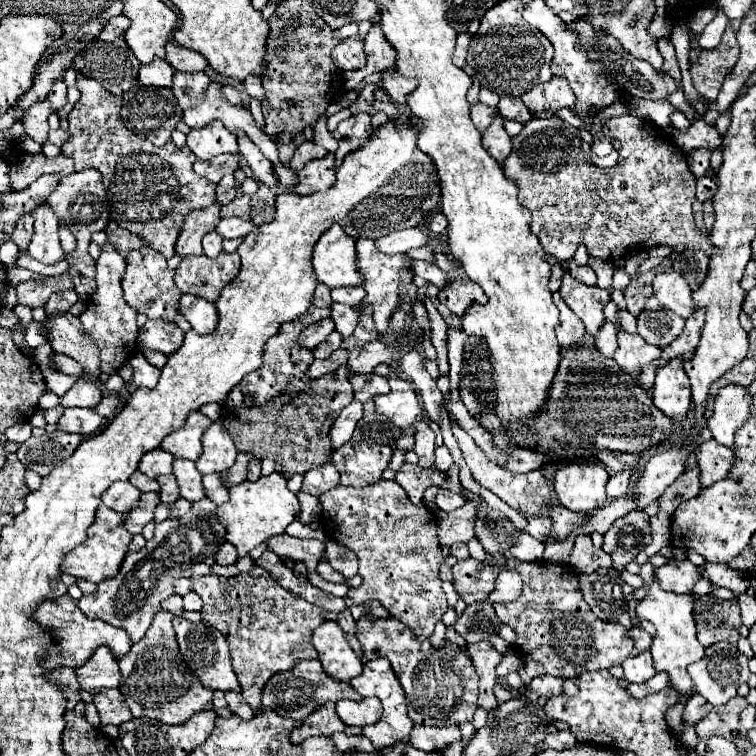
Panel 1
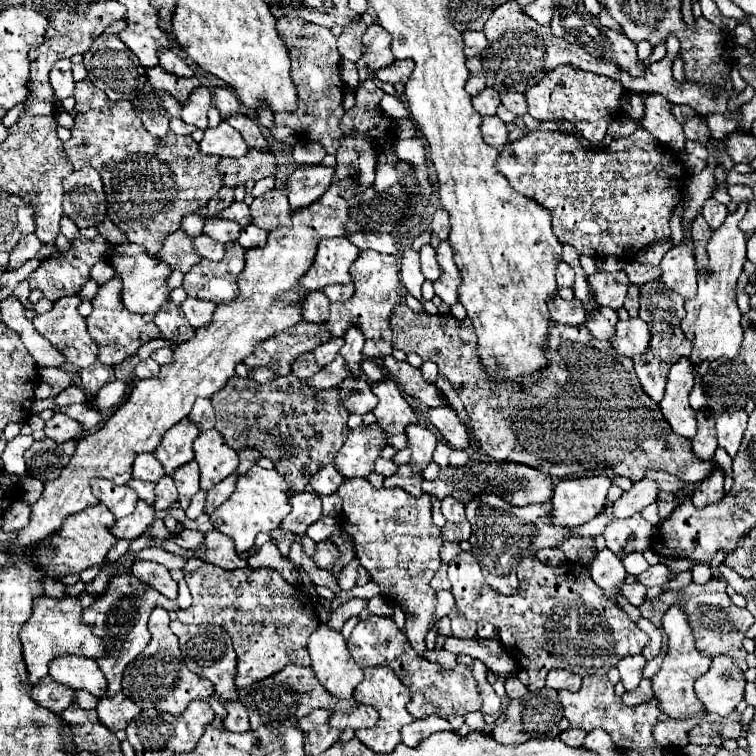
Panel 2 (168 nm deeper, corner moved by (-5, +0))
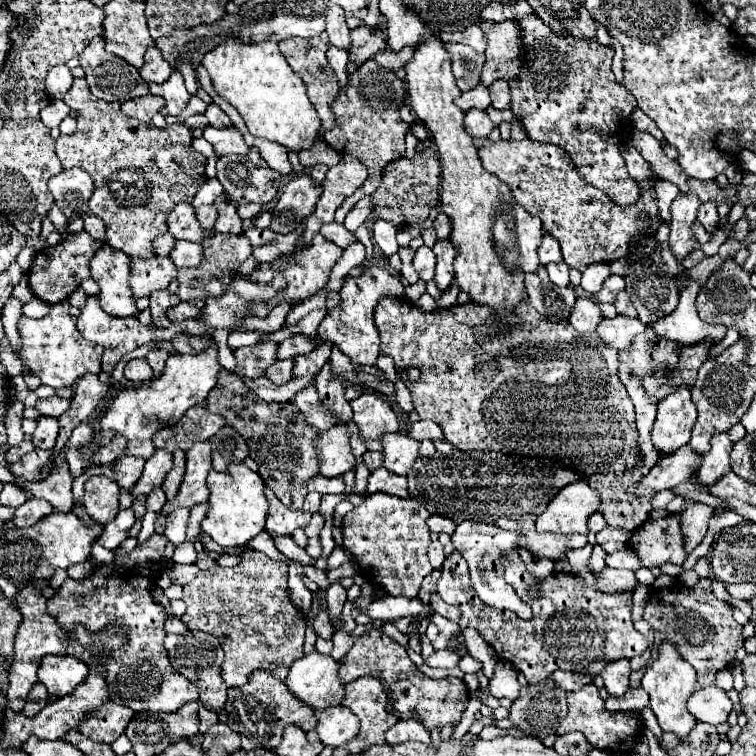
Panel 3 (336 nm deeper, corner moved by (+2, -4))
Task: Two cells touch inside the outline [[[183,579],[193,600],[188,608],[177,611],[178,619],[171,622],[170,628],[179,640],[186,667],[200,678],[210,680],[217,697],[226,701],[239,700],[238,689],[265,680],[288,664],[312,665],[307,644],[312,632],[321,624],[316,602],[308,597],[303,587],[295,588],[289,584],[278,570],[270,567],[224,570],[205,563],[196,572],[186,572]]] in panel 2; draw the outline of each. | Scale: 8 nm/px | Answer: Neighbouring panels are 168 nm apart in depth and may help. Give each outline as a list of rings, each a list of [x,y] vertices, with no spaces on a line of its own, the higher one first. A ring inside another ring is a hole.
[[[205,563],[196,572],[186,572],[183,579],[190,589],[193,600],[188,608],[177,611],[177,620],[183,624],[222,626],[228,632],[237,656],[235,683],[239,689],[269,678],[288,664],[302,667],[312,665],[307,644],[312,632],[321,624],[315,608],[316,602],[308,597],[303,587],[295,588],[289,584],[278,570],[270,567],[224,570]]]
[[[174,620],[170,624],[173,634],[179,640],[180,651],[186,667],[200,678],[207,678],[214,685],[215,695],[226,701],[239,700],[235,683],[237,674],[237,656],[228,632],[222,626],[205,624],[183,624]]]

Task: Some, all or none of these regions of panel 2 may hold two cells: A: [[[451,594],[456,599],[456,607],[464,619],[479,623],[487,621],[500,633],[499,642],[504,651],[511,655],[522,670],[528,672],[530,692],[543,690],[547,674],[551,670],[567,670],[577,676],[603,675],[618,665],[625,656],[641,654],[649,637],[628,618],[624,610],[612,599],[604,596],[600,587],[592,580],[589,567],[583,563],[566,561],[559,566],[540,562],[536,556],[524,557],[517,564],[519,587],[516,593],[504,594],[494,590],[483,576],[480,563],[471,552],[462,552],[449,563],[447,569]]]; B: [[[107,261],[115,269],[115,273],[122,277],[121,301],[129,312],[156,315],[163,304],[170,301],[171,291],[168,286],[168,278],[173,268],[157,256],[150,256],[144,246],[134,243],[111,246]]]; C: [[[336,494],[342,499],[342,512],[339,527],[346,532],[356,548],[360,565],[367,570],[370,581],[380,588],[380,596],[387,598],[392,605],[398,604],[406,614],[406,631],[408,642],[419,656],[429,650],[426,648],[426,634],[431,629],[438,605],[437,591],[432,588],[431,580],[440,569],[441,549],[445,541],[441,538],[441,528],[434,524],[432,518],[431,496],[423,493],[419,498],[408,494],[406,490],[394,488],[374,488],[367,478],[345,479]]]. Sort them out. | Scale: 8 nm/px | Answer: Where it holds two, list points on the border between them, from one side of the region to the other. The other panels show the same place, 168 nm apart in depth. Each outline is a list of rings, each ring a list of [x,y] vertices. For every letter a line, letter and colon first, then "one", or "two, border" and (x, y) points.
A: one
B: one
C: one

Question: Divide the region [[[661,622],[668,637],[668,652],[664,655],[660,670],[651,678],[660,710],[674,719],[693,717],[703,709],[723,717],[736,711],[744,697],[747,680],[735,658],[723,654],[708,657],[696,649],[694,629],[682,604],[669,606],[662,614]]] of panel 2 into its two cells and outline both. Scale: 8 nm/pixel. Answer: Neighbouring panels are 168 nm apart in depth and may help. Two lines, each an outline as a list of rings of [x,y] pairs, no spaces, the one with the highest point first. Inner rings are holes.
[[[682,604],[669,606],[662,614],[661,622],[663,631],[668,637],[668,652],[664,655],[660,670],[651,678],[654,697],[659,701],[660,710],[668,717],[674,719],[693,717],[704,709],[702,701],[697,699],[694,691],[694,681],[708,672],[712,659],[696,649],[694,629]]]
[[[717,654],[711,659],[708,672],[694,681],[694,691],[707,713],[729,716],[744,697],[747,684],[744,670],[730,656]]]

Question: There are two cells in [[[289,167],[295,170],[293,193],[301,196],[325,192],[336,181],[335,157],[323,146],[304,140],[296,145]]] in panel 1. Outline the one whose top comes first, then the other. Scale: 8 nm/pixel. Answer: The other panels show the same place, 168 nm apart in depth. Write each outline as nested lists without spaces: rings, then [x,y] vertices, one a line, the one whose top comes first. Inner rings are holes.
[[[304,140],[302,144],[298,144],[296,147],[297,149],[293,153],[293,158],[291,158],[288,164],[292,170],[295,170],[295,173],[303,169],[307,162],[324,158],[324,156],[328,153],[323,146],[316,144],[313,141],[307,142]]]
[[[327,153],[324,158],[311,160],[296,173],[296,186],[293,193],[301,196],[325,192],[336,181],[335,157]]]

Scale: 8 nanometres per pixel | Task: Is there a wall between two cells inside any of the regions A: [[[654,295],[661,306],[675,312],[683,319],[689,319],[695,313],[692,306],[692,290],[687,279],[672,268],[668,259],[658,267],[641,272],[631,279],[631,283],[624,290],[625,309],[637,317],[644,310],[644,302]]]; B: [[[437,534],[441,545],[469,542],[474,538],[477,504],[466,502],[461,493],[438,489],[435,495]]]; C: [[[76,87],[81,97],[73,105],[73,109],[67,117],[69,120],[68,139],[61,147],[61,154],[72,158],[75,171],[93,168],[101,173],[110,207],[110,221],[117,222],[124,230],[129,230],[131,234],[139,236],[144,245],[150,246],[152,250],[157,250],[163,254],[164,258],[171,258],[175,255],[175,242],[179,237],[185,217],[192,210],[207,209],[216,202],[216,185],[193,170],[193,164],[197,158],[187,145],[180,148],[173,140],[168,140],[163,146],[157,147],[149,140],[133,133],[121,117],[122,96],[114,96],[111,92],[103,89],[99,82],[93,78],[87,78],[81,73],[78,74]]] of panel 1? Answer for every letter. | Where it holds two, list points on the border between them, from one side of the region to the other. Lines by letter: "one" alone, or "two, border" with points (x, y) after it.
A: two, border (671, 267), (662, 269), (652, 279), (651, 289), (653, 294)
B: two, border (466, 502), (451, 511), (435, 510)
C: one

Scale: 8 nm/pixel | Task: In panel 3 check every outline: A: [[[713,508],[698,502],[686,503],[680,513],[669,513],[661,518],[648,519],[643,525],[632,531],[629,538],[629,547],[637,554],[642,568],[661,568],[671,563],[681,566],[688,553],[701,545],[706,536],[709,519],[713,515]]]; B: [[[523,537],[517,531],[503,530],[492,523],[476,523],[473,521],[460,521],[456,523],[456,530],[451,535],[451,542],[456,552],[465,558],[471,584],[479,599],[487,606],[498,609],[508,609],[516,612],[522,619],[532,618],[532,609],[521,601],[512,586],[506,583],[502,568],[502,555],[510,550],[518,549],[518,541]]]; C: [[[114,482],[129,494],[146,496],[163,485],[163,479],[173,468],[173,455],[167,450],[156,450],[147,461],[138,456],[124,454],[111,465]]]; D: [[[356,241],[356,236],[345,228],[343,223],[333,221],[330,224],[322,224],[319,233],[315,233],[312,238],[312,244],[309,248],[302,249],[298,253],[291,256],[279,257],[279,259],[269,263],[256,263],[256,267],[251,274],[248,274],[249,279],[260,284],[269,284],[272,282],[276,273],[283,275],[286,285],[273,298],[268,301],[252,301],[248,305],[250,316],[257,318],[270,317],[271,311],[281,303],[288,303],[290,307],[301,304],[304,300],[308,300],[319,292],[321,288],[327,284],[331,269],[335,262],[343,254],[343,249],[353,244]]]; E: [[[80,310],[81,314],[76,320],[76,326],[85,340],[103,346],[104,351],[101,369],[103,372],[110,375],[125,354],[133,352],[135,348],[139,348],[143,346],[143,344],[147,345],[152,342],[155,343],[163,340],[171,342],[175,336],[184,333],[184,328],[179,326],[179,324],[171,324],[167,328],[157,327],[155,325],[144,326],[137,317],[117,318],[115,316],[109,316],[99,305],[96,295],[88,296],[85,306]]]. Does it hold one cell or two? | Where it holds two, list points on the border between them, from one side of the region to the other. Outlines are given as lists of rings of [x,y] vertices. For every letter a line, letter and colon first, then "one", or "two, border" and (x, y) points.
A: two, border (680, 513), (679, 521), (683, 544), (688, 552)
B: one
C: two, border (145, 460), (142, 472), (130, 490)
D: two, border (319, 233), (331, 241), (342, 249)
E: one

